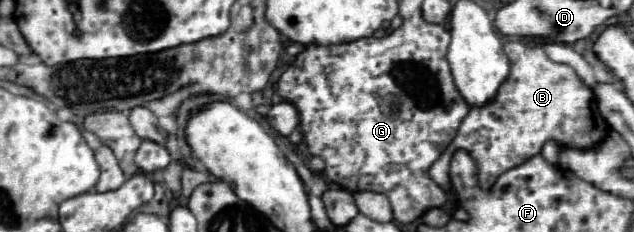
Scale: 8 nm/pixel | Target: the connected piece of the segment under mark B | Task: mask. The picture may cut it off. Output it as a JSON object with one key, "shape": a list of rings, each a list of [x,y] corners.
{"shape":[[[521,40],[505,42],[503,50],[511,62],[511,74],[499,88],[495,102],[469,110],[455,140],[429,170],[431,178],[447,192],[453,192],[449,162],[457,150],[467,150],[471,154],[479,168],[481,186],[491,188],[503,172],[537,156],[547,140],[555,140],[561,148],[591,150],[609,134],[609,128],[595,120],[593,90],[571,66],[553,62],[541,46],[527,46]]]}

